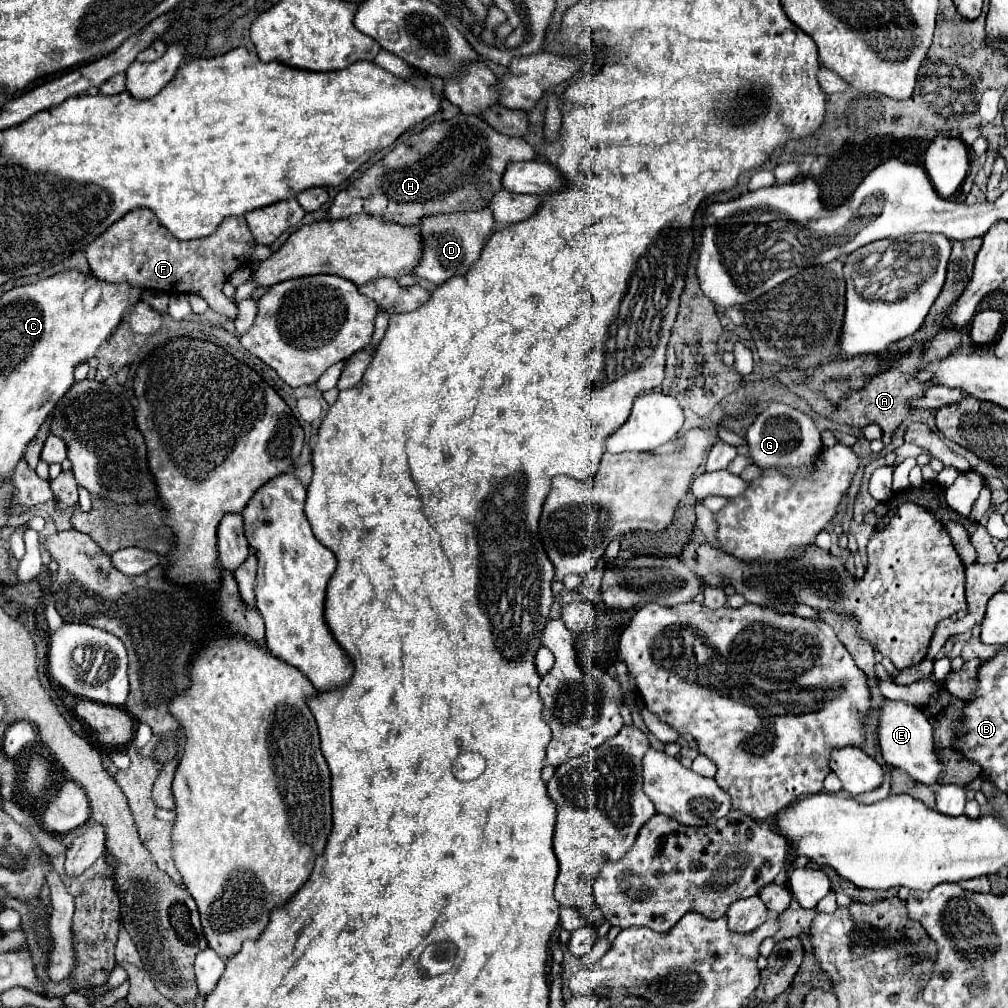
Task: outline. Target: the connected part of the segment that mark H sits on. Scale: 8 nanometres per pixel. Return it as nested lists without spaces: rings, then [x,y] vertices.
[[[461,113],[449,121],[431,123],[391,149],[383,161],[335,197],[327,219],[371,213],[417,225],[425,217],[479,211],[503,189],[501,179],[509,163],[533,159],[535,151],[525,139],[501,135],[481,117]]]

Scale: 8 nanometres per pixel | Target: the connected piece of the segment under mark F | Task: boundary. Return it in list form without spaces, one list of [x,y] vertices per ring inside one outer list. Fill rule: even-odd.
[[[141,207],[125,213],[117,223],[103,231],[101,237],[89,243],[85,255],[97,279],[109,283],[127,281],[169,295],[199,295],[209,303],[213,311],[225,313],[229,319],[235,319],[235,303],[229,301],[221,289],[227,283],[229,275],[237,267],[247,263],[249,255],[255,249],[255,243],[257,241],[251,235],[245,217],[225,219],[225,223],[221,223],[221,227],[209,237],[179,241],[169,231],[165,231],[151,209]]]

